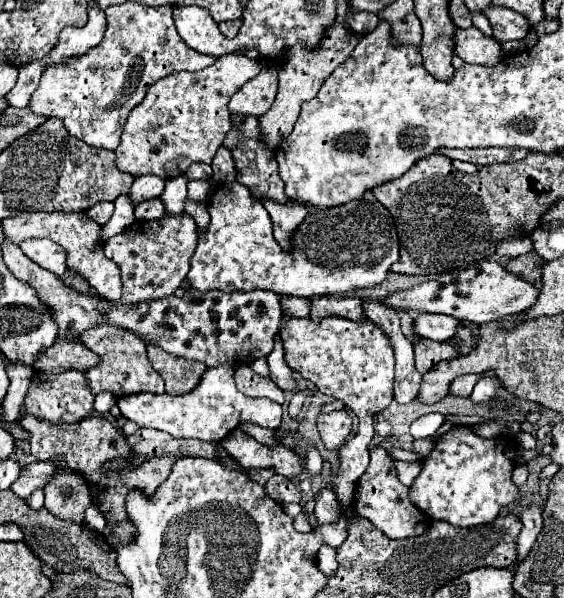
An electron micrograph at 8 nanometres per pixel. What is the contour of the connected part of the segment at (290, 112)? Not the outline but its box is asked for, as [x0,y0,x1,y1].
[259,23,357,149]

